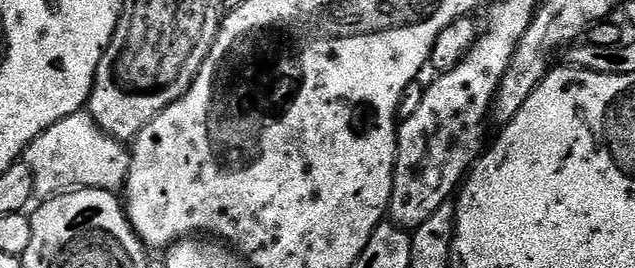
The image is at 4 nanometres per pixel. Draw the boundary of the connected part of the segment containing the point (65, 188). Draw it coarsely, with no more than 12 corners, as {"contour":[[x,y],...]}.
{"contour":[[89,112],[27,146],[35,193],[119,192],[131,151]]}

